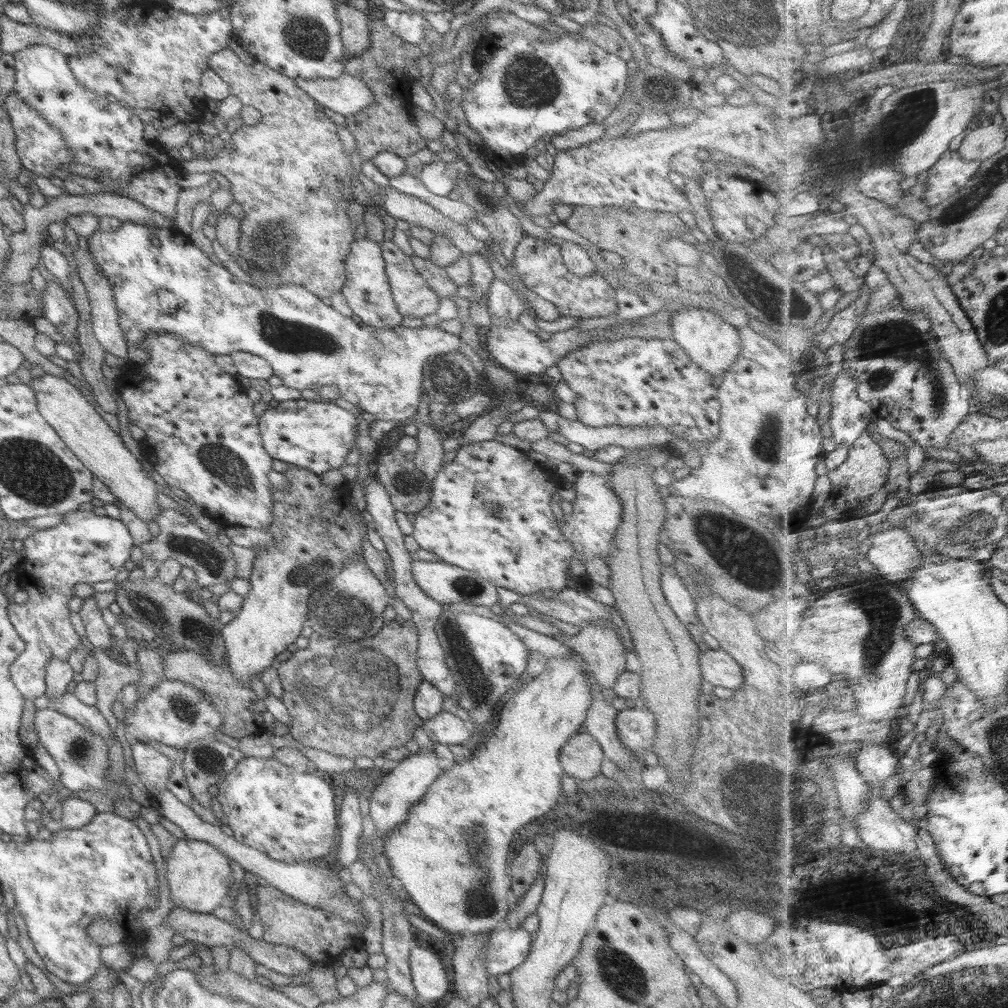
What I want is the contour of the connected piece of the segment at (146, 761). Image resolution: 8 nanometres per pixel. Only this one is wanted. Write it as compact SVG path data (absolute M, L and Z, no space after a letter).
M143 742L131 745L131 754L133 770L146 788L149 798L166 789L165 782L170 772L170 760Z

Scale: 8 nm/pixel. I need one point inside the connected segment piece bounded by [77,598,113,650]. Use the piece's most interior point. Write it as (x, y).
(97, 633)

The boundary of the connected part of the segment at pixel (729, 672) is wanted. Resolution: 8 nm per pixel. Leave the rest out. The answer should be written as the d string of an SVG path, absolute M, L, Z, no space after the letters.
M705 649L698 656L698 667L702 680L707 684L735 690L741 686L741 667L721 649Z

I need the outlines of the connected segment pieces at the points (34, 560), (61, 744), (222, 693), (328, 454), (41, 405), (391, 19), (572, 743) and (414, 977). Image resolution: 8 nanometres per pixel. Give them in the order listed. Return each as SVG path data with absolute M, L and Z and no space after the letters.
M76 510L66 514L59 524L53 528L37 530L29 534L23 541L23 556L19 564L15 566L17 572L16 580L18 589L27 594L27 600L22 604L11 604L7 606L6 613L13 630L24 642L24 649L17 658L11 662L8 673L14 687L24 700L33 700L45 694L45 667L50 658L66 660L72 650L79 648L81 641L73 627L69 623L69 610L67 602L73 597L73 586L75 584L93 585L95 582L107 582L113 580L115 574L123 569L125 560L130 558L130 550L133 540L127 531L127 527L119 520L112 520L106 516L97 516L92 511Z
M53 708L36 709L33 715L34 732L39 744L47 751L54 760L59 772L59 786L78 794L79 790L94 789L102 792L106 798L111 800L112 791L108 791L103 784L102 778L106 775L107 743L99 738L99 734L93 734L86 728L79 726L73 718L61 714Z
M171 650L162 658L162 669L165 679L188 684L207 697L220 716L219 732L239 741L240 738L264 731L261 718L261 714L266 710L264 702L250 689L249 685L243 686L235 682L226 665L225 656L222 656L222 662L219 664L212 664L191 650Z
M303 399L279 401L272 409L265 409L258 416L258 429L263 447L263 452L271 459L291 464L296 468L309 470L312 474L319 475L329 470L337 470L344 464L346 456L353 446L354 431L356 426L355 417L337 407L329 401L307 401Z
M42 372L40 377L27 378L35 391L38 413L51 426L85 469L97 478L123 507L126 507L139 521L148 525L161 513L157 506L157 488L133 454L123 445L119 435L101 419L93 406L87 402L85 394L79 392L64 378Z
M386 10L382 20L385 27L400 40L409 45L419 45L425 31L429 31L429 24L419 16L419 13L396 12Z
M577 732L561 746L558 761L567 776L589 786L591 778L600 773L605 759L599 743L592 736Z
M417 947L409 950L407 964L417 1004L439 1000L449 990L449 980L440 960L441 958L428 948L423 950Z

